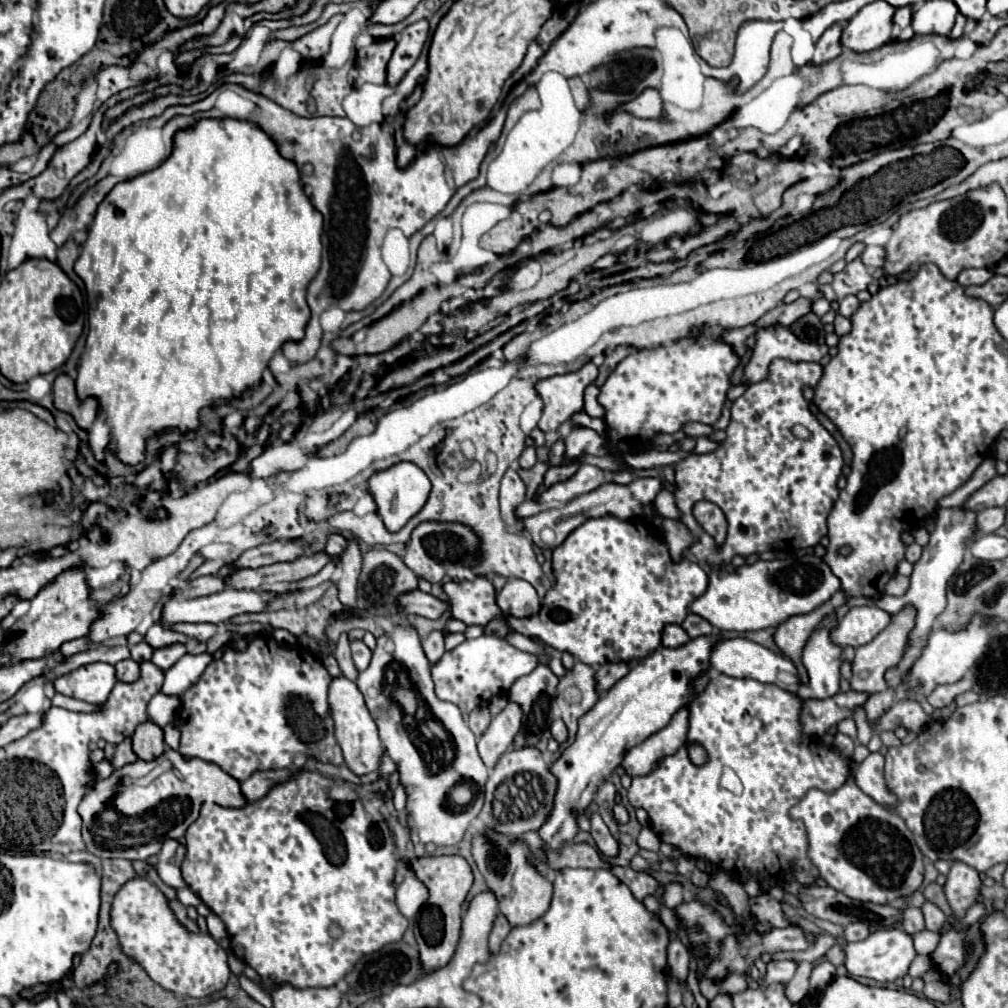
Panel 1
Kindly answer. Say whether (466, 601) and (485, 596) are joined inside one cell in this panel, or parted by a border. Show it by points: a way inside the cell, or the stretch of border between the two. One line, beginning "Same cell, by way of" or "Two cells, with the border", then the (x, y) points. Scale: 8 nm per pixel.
Same cell, by way of (475, 601)

